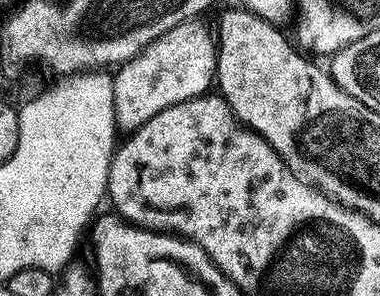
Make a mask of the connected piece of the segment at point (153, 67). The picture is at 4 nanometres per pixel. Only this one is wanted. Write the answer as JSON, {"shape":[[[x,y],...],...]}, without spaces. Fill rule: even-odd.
{"shape":[[[185,26],[175,34],[160,34],[163,46],[155,46],[155,54],[148,52],[146,57],[137,62],[126,62],[118,67],[113,78],[115,88],[115,121],[123,132],[136,130],[141,124],[157,116],[170,106],[188,102],[190,98],[202,98],[212,89],[216,81],[215,55],[216,43],[208,33],[208,27]],[[119,74],[119,75],[117,75]]]}

